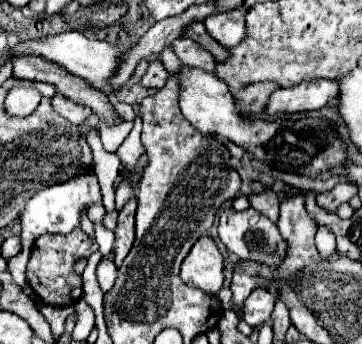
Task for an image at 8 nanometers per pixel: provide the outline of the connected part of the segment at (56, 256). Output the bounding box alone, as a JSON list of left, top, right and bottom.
[27,228,97,306]

